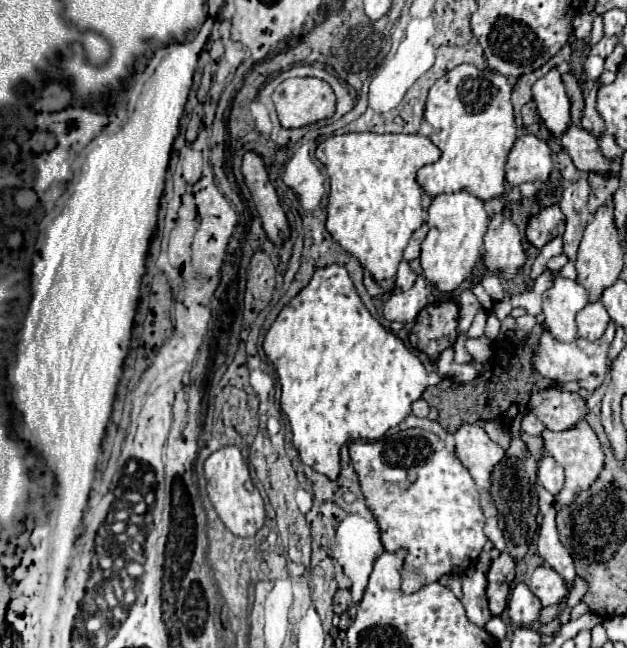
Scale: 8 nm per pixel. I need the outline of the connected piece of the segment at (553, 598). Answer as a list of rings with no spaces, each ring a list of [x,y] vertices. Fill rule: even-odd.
[[[550,566],[536,568],[528,586],[540,598],[542,606],[558,604],[558,600],[568,592],[568,588],[564,586],[564,580]]]

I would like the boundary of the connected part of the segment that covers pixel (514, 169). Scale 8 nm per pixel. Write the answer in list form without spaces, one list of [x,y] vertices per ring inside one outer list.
[[[520,130],[506,162],[506,182],[522,184],[522,182],[548,182],[554,170],[554,162],[550,158],[550,148],[544,140],[534,136],[530,130]]]

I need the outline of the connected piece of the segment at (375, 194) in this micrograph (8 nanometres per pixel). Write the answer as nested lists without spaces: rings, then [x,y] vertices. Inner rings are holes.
[[[342,134],[326,138],[316,148],[316,158],[326,166],[330,176],[330,196],[328,196],[328,218],[326,230],[332,238],[352,256],[358,258],[360,266],[370,270],[376,280],[392,278],[398,272],[404,248],[414,230],[424,224],[424,210],[420,206],[422,188],[416,182],[418,168],[432,164],[440,158],[440,148],[432,144],[430,138],[420,134]]]

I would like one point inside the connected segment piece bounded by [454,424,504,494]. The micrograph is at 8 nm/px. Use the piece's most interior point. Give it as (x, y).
(476, 452)

